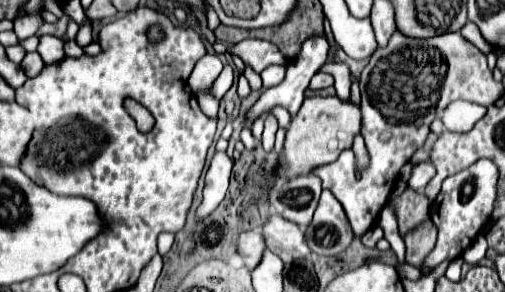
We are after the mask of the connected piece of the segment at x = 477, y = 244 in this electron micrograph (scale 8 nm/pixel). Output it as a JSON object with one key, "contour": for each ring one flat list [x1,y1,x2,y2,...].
{"contour":[[478,235,476,237,476,241,462,253,462,259,468,263,472,263,472,265,476,265,476,263,480,263,484,257,486,257,486,251,488,251,488,245,486,245,486,241,484,241,484,235]]}

